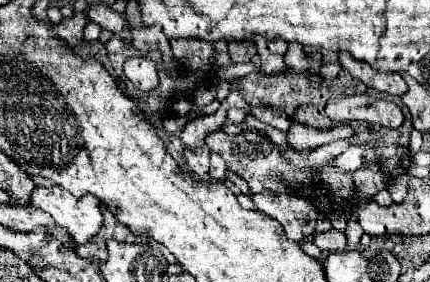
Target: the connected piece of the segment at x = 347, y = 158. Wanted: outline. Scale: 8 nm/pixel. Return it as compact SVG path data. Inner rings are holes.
M368 142L364 146L350 146L342 156L338 156L336 164L340 170L358 170L362 166L362 152L366 148L374 148L374 142Z

